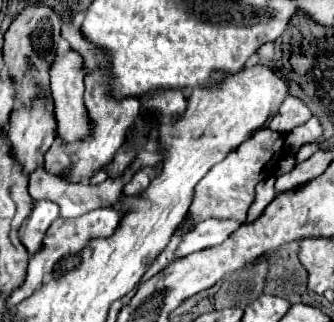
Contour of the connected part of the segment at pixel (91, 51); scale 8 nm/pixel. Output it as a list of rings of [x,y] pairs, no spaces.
[[[72,18],[66,20],[62,26],[62,36],[70,42],[72,50],[83,55],[85,68],[90,72],[84,78],[84,104],[90,112],[90,118],[94,120],[94,136],[90,138],[90,142],[82,140],[82,144],[66,144],[62,138],[56,138],[56,142],[50,146],[50,152],[46,152],[44,168],[48,174],[60,176],[70,184],[82,184],[84,180],[88,182],[98,170],[102,170],[106,164],[110,164],[114,160],[114,154],[126,140],[126,132],[128,132],[130,124],[134,124],[134,116],[138,116],[138,98],[125,98],[120,102],[109,98],[107,92],[110,68],[106,68],[106,66],[110,66],[110,60],[102,50],[86,44],[86,40],[82,40],[82,36],[78,36],[78,22],[72,22]]]

